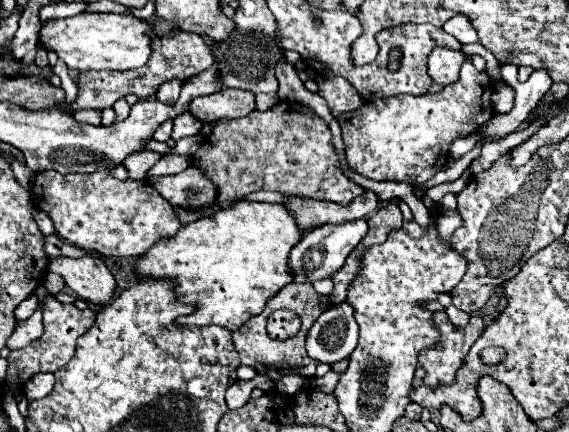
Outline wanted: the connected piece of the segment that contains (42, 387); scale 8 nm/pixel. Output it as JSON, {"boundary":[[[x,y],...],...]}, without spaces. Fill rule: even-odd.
{"boundary":[[[37,374],[31,380],[27,380],[27,384],[23,386],[23,392],[29,400],[33,398],[43,398],[53,390],[55,384],[55,376],[53,374]]]}

